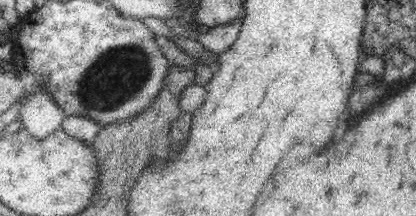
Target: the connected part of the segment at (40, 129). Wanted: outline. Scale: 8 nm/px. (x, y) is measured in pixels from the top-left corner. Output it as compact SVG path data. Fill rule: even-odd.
M36 89L20 108L19 122L36 140L51 136L64 120L64 114L46 89Z

